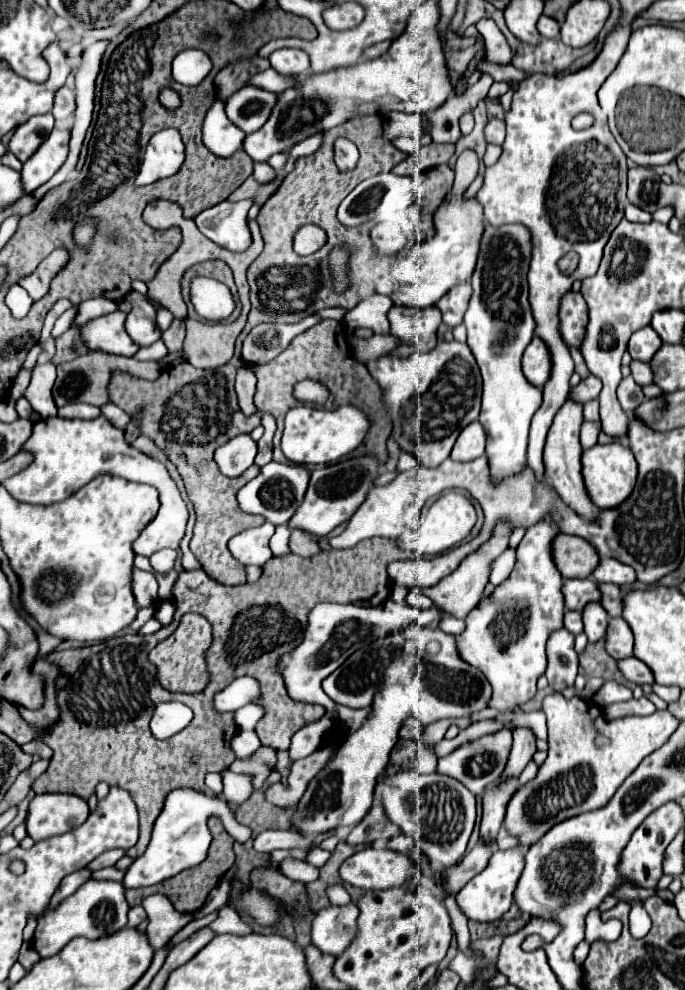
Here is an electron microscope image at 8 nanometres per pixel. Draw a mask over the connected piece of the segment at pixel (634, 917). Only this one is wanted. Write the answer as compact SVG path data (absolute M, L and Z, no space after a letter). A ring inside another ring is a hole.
M632 901L630 904L630 932L634 938L644 938L650 931L652 921L644 909L643 901Z

